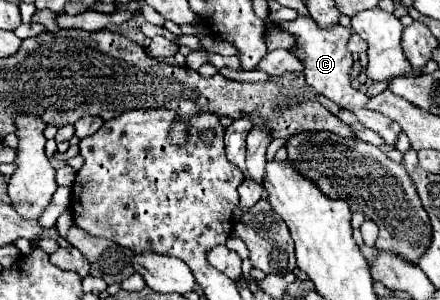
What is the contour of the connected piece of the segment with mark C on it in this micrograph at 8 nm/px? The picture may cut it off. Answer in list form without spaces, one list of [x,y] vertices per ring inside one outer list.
[[[296,17],[294,21],[278,23],[278,27],[282,27],[282,29],[286,29],[286,31],[290,31],[290,33],[296,35],[296,41],[298,41],[298,43],[296,43],[296,47],[292,49],[292,53],[304,63],[306,83],[308,83],[312,89],[316,89],[316,93],[328,97],[328,99],[334,101],[336,105],[348,107],[348,109],[358,117],[358,121],[360,121],[364,127],[368,127],[368,129],[372,129],[374,133],[378,133],[386,145],[394,147],[396,141],[398,141],[398,135],[400,135],[400,127],[398,127],[392,119],[388,119],[388,117],[384,117],[384,115],[380,115],[380,113],[376,113],[376,111],[366,109],[364,103],[368,101],[368,97],[366,97],[362,91],[358,91],[358,89],[354,89],[354,87],[350,85],[352,55],[350,55],[348,49],[346,49],[346,43],[348,43],[348,39],[350,39],[348,29],[346,29],[344,25],[336,25],[336,27],[332,27],[332,31],[324,31],[324,29],[316,27],[316,21],[310,19],[310,17]]]

